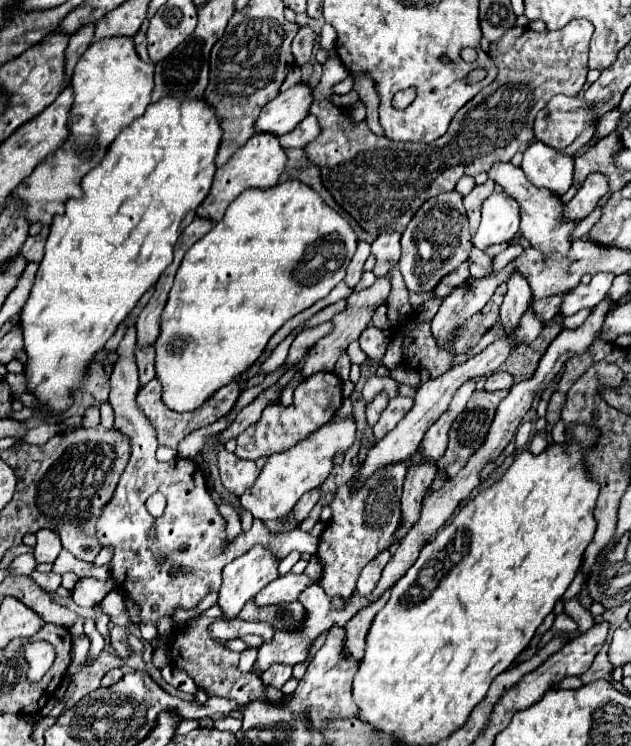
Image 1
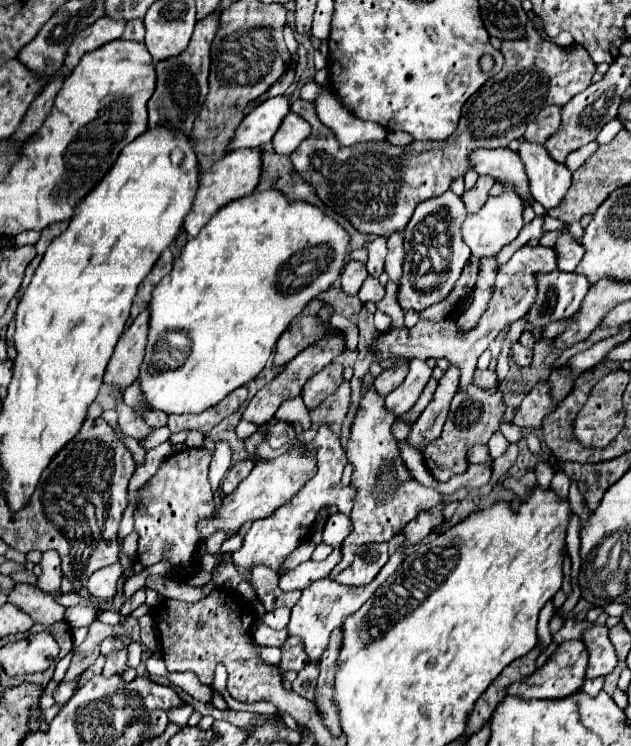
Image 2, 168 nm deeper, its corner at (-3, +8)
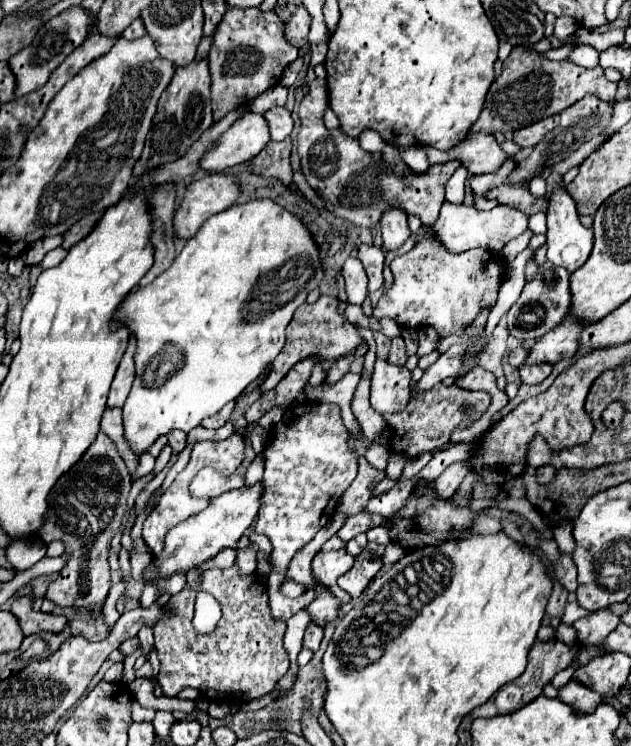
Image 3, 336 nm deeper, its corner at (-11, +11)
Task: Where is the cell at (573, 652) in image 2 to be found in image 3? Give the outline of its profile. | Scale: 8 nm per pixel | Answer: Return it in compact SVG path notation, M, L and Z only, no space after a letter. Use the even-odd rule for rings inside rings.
M570 680L564 688L560 688L558 698L566 704L570 704L572 708L576 708L578 712L594 712L598 708L598 704L602 702L602 696L598 692L592 692L590 688L584 688L580 682Z

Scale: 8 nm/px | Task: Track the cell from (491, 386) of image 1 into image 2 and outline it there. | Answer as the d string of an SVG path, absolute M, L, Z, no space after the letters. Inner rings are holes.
M486 369L486 371L476 371L474 373L474 385L478 385L478 387L482 387L482 389L490 389L490 387L496 387L498 385L498 377L496 377L496 373L494 371L490 371L490 369Z

